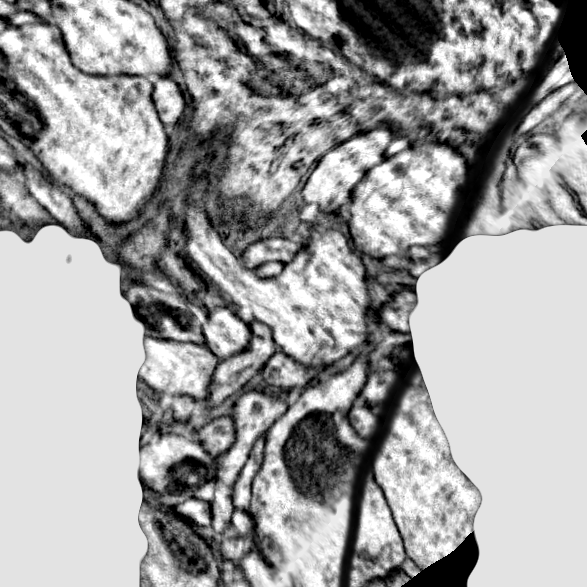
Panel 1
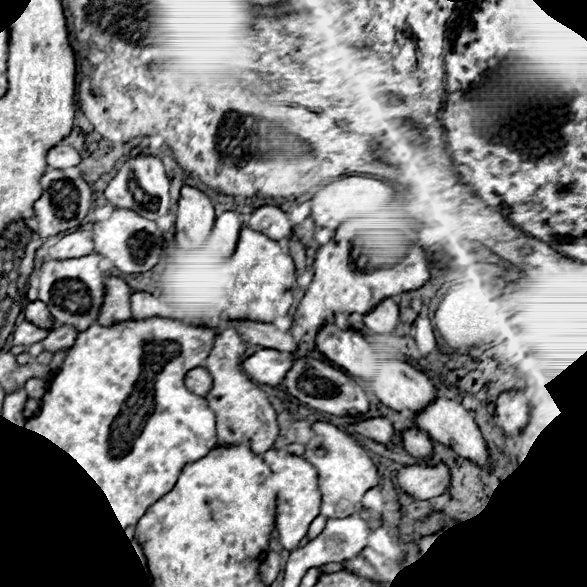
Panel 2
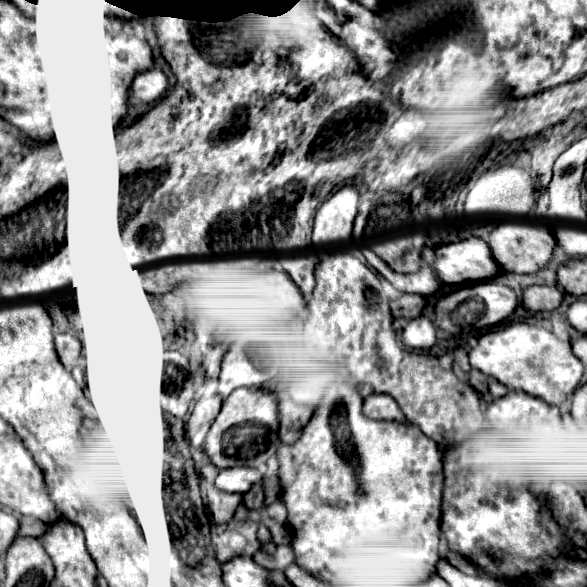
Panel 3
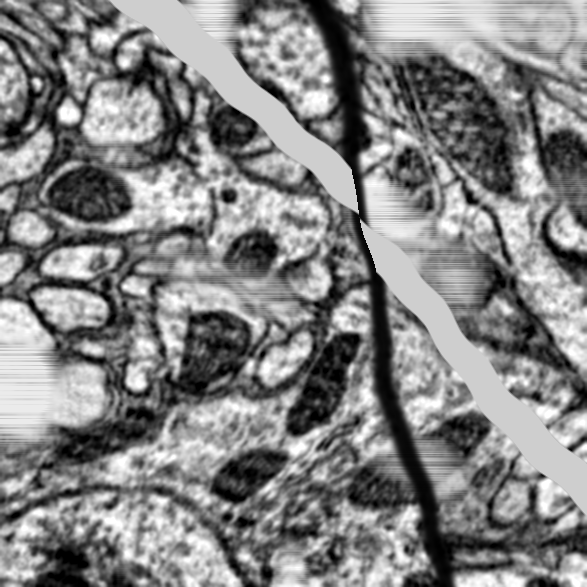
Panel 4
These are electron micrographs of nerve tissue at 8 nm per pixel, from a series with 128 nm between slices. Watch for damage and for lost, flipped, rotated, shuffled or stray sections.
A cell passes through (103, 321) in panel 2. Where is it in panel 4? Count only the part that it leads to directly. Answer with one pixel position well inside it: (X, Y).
(336, 130)

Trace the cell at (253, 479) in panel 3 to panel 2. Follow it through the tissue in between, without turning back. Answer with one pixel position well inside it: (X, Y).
(38, 313)

